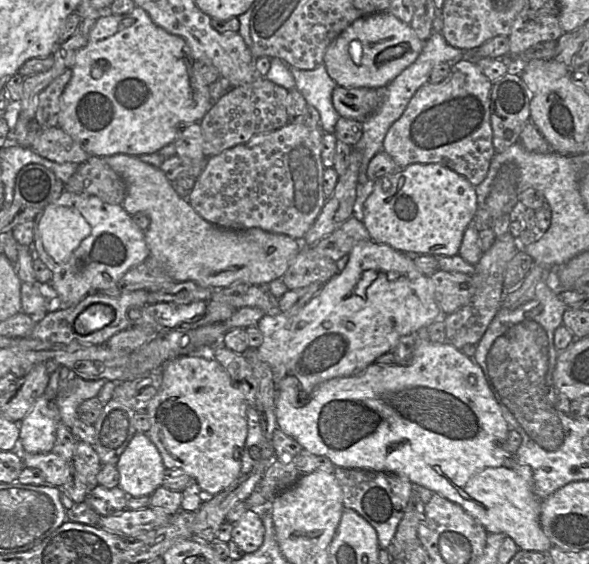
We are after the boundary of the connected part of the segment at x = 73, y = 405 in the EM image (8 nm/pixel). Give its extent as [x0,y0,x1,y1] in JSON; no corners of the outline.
[56,373,106,429]

